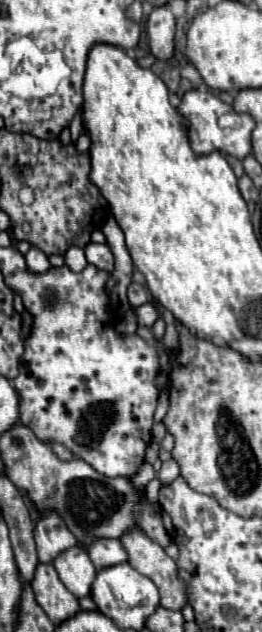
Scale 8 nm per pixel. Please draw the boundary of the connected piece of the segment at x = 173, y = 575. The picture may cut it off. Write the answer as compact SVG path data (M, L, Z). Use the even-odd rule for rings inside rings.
M131 529L121 537L121 543L129 555L129 565L149 577L159 593L161 607L181 611L187 605L187 583L179 577L175 561L151 541L141 529Z

